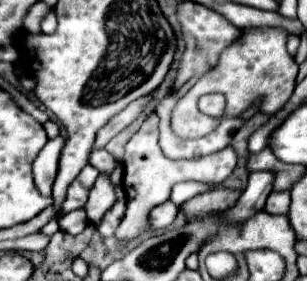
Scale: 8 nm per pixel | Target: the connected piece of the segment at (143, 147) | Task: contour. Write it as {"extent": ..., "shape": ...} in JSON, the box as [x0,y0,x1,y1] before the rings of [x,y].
{"extent":[116,113,236,243],"shape":[[[152,113],[142,123],[142,127],[134,133],[134,137],[126,143],[126,155],[124,155],[122,163],[124,163],[124,181],[122,181],[122,185],[124,185],[124,191],[126,191],[126,197],[128,197],[128,209],[126,209],[126,215],[120,223],[120,227],[116,229],[116,239],[120,243],[126,243],[126,241],[132,241],[138,235],[148,231],[148,223],[146,223],[148,213],[156,205],[164,203],[170,197],[172,185],[182,183],[182,181],[198,181],[198,183],[206,183],[210,187],[218,187],[234,171],[236,153],[234,153],[232,147],[226,147],[218,153],[198,157],[198,159],[180,159],[180,161],[168,159],[160,151],[158,129],[156,129],[156,113]]]}

